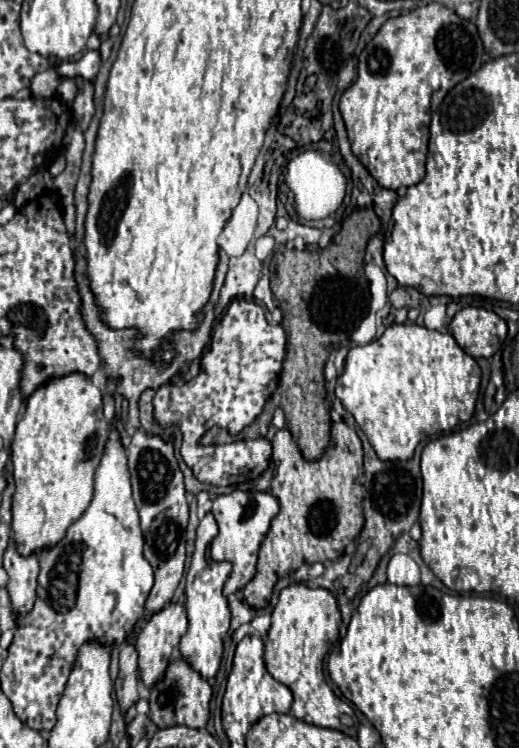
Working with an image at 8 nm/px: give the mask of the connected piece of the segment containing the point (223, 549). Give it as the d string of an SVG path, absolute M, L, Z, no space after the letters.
M234 490L230 494L214 496L212 514L218 522L218 536L210 544L210 556L214 560L232 562L232 572L230 572L230 578L226 584L226 594L230 594L230 592L242 590L256 574L258 548L270 528L270 520L278 514L278 500L270 492Z

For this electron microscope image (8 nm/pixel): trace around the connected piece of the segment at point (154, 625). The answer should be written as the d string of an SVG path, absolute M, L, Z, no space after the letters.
M168 602L160 612L152 614L148 618L148 622L144 622L140 634L136 636L136 652L138 652L138 670L142 676L142 682L150 688L156 680L160 680L160 676L164 676L164 668L170 662L170 654L174 650L174 646L178 646L180 638L186 632L186 608L182 602Z

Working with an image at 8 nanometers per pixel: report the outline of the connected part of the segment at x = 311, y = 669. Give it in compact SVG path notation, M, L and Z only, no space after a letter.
M306 584L286 586L272 611L272 622L264 644L264 662L268 672L294 694L290 714L298 720L324 728L340 728L338 698L324 680L324 656L339 640L337 628L340 617L336 605L335 595L326 588L308 588Z

